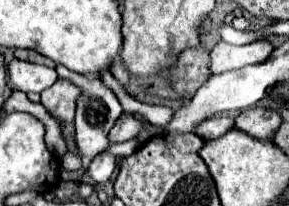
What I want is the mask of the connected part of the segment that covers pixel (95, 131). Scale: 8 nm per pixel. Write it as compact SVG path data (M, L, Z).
M57 65L57 75L61 79L67 79L71 83L75 83L77 87L81 87L81 97L77 99L77 115L75 115L75 127L77 127L77 133L75 133L75 143L77 143L77 149L81 151L82 168L79 171L65 171L60 172L60 178L63 181L79 181L81 175L89 167L89 163L93 161L93 157L97 157L99 153L103 153L105 149L109 149L109 131L113 127L113 123L117 121L117 117L123 113L115 93L111 89L107 89L101 79L87 79L85 75L79 75L79 73L73 73L69 71L67 67L63 65Z

